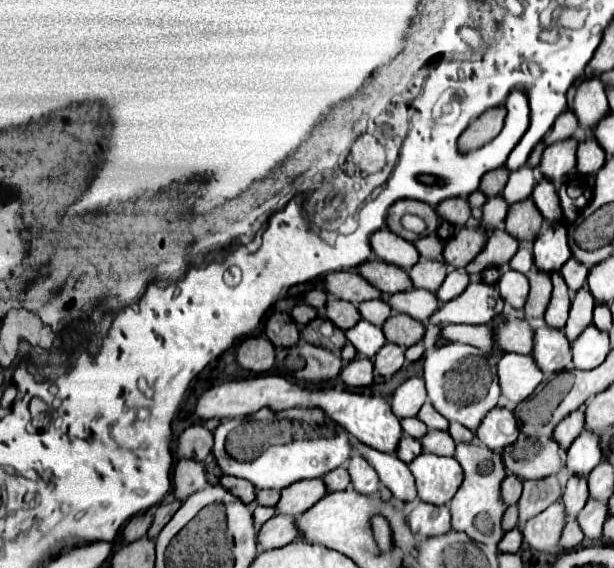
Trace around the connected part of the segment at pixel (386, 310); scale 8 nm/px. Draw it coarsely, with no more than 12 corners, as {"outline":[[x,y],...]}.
{"outline":[[380,298],[360,302],[360,316],[382,326],[390,316],[390,306]]}

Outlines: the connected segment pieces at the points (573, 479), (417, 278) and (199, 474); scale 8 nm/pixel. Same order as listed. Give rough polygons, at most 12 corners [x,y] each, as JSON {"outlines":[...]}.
{"outlines":[[[570,476],[562,494],[566,518],[588,500],[584,476]],[[442,260],[408,270],[414,288],[436,292],[446,278]],[[194,460],[174,468],[172,496],[184,502],[206,486],[206,472]]]}

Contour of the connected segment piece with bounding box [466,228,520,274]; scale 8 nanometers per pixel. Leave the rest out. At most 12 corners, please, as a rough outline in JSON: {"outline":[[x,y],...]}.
{"outline":[[502,228],[490,232],[484,250],[466,266],[478,274],[502,270],[520,242]]}

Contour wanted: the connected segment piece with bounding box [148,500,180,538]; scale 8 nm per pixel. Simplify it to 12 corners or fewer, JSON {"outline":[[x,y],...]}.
{"outline":[[166,500],[156,508],[148,538],[156,538],[164,524],[180,508],[180,502]]}

